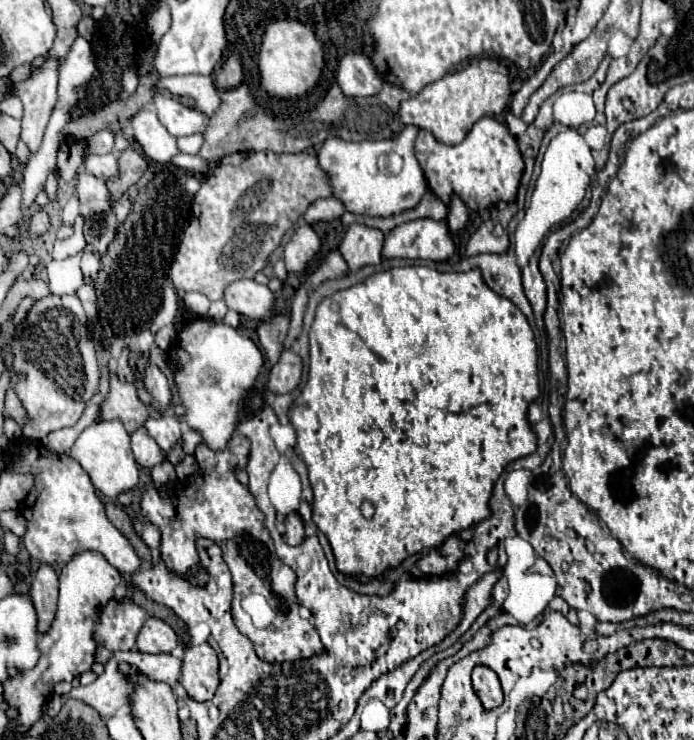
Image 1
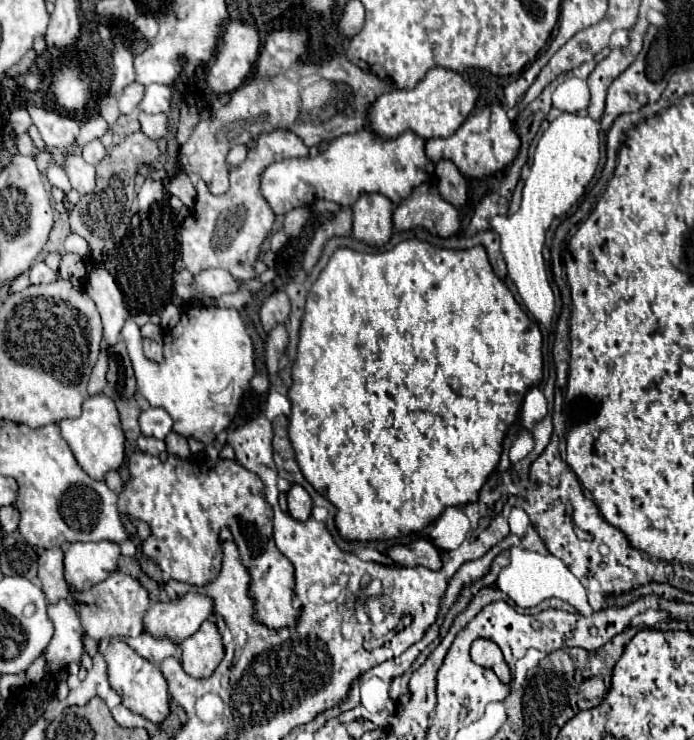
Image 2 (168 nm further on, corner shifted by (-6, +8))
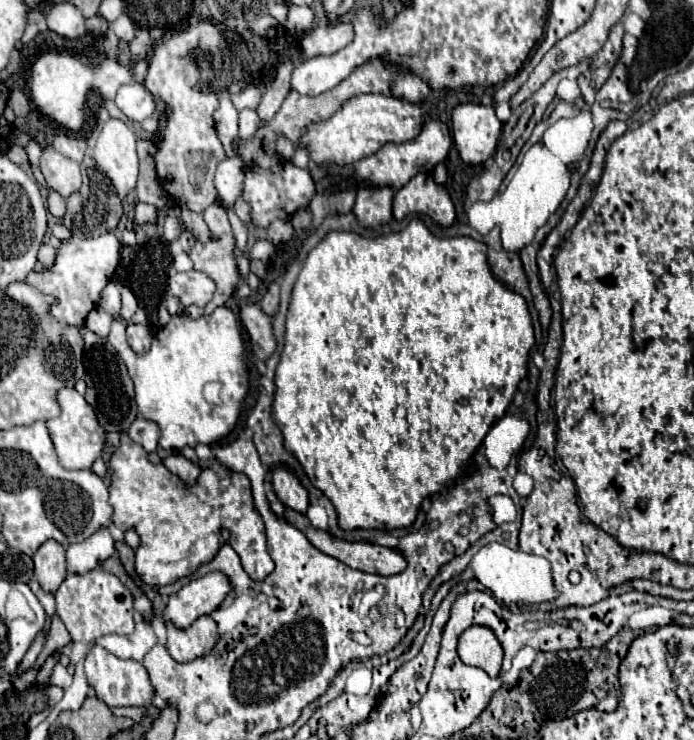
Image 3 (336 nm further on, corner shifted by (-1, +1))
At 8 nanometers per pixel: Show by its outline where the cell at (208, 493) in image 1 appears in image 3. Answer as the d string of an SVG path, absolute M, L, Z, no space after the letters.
M122 434L120 446L110 458L110 468L112 522L120 530L134 528L138 532L140 546L136 550L136 574L146 584L154 588L168 586L210 562L210 558L218 554L222 528L230 530L230 542L254 582L264 580L274 570L274 562L266 552L264 522L254 506L246 474L226 470L220 462L212 462L212 466L202 470L196 484L190 486L164 464L150 464L144 448L134 444L128 434Z

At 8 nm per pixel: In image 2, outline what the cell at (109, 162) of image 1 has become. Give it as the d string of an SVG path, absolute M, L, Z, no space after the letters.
M99 139L89 141L85 147L81 147L81 157L91 165L97 165L99 159L103 159L103 155L105 155L105 147Z

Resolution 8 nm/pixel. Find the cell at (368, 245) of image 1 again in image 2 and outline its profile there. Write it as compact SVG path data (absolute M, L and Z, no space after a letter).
M365 193L353 205L353 235L369 245L385 245L393 231L393 203L381 193Z

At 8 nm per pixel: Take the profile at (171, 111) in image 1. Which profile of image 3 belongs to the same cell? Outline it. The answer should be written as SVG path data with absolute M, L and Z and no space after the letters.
M142 84L122 86L116 94L116 106L128 116L128 120L140 124L156 112L154 96Z

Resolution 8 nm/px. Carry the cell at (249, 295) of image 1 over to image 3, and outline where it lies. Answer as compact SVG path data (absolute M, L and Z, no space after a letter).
M196 270L174 274L170 278L170 292L180 300L182 306L206 306L214 296L214 280Z

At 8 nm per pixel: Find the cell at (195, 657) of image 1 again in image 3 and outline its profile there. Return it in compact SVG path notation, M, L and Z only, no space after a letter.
M210 616L198 618L188 630L178 630L172 624L168 624L166 628L168 628L166 648L168 648L170 656L180 664L206 656L218 640L216 624Z

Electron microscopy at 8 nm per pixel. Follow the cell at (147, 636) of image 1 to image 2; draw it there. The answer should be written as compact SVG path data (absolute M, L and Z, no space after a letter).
M185 593L167 603L151 603L145 613L145 631L167 637L175 643L191 637L213 613L213 599L199 593Z

